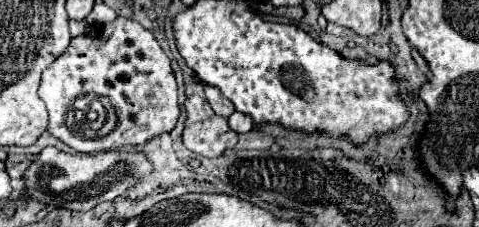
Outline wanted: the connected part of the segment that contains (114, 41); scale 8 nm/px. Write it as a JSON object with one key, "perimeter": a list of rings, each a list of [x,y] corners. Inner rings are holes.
{"perimeter":[[[117,17],[101,29],[91,29],[89,33],[71,39],[65,53],[41,75],[39,97],[49,111],[49,133],[61,139],[67,147],[87,155],[141,145],[155,135],[169,133],[179,117],[177,83],[169,57],[145,27],[127,17]],[[89,93],[107,97],[119,119],[109,135],[95,137],[93,141],[75,135],[71,129],[63,129],[67,107],[77,97]]]}

